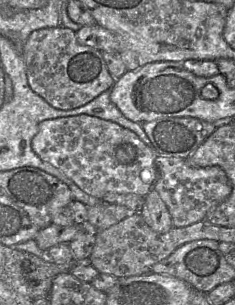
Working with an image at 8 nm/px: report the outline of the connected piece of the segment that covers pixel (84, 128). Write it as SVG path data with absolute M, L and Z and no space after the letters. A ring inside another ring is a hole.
M77 115L44 120L31 147L42 161L59 169L82 191L97 199L108 193L145 197L156 180L157 152L134 132L97 117Z

